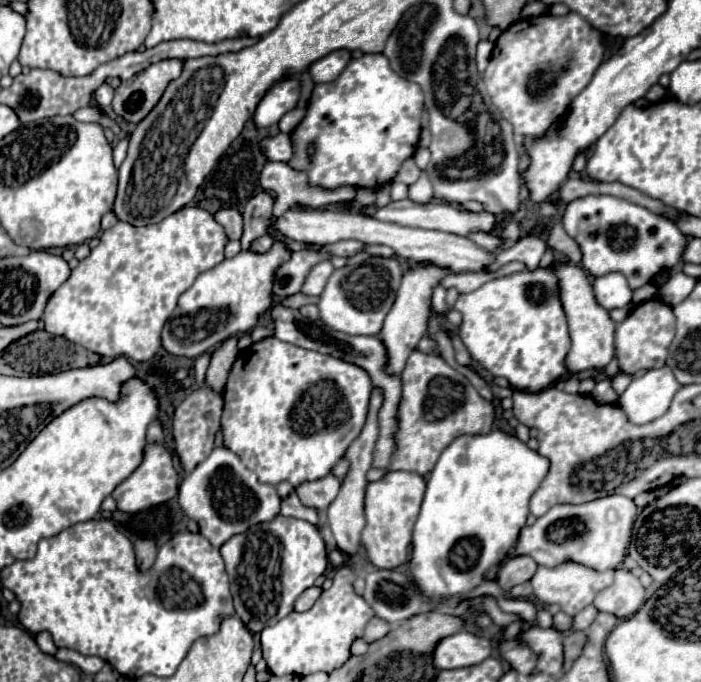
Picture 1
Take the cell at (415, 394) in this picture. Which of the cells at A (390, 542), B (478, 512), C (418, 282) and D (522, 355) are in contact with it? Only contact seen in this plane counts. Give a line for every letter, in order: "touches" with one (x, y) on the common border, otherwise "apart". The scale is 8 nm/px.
A: touches (407, 470)
B: touches (452, 442)
C: touches (406, 361)
D: apart

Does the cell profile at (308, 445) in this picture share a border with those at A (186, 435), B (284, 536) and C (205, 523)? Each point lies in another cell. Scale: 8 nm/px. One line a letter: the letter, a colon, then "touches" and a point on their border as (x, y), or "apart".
A: touches (221, 413)
B: apart
C: touches (248, 467)

